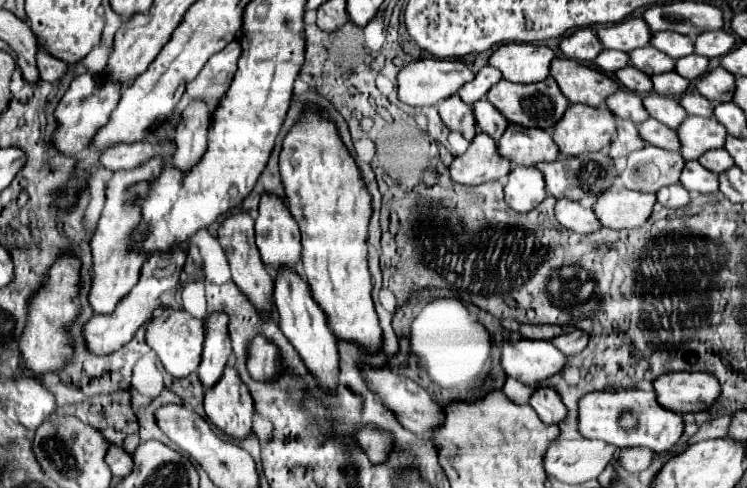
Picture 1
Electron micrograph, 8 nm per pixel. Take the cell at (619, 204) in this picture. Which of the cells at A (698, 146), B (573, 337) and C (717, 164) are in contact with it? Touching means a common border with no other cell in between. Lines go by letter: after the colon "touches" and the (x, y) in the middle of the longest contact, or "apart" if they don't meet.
A: apart
B: apart
C: apart

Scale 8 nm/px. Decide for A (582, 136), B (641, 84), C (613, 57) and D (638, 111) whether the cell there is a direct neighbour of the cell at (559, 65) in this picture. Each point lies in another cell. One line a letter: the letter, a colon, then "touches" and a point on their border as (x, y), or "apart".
A: touches (586, 104)
B: touches (616, 80)
C: touches (601, 70)
D: touches (609, 95)

